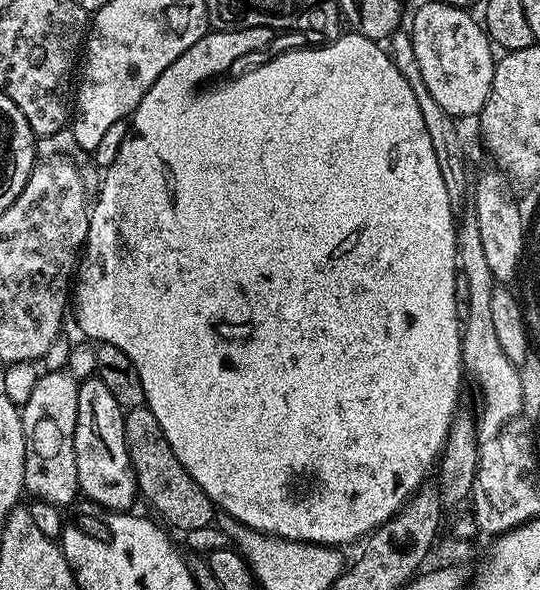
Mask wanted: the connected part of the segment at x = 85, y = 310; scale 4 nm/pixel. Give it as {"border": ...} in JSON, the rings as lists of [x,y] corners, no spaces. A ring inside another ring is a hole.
{"border":[[[242,27],[242,28],[241,28],[241,30],[239,30],[239,31],[214,31],[214,30],[210,30],[210,31],[209,31],[209,32],[208,32],[208,33],[207,33],[207,34],[206,34],[206,35],[205,35],[205,36],[204,36],[204,37],[202,37],[202,39],[200,39],[200,40],[199,40],[199,41],[195,41],[195,45],[191,45],[191,49],[187,49],[187,50],[186,50],[186,51],[184,51],[184,53],[183,53],[183,54],[181,54],[181,55],[180,55],[180,56],[179,56],[179,57],[178,57],[178,58],[177,58],[177,60],[175,60],[175,62],[173,62],[173,63],[172,63],[172,64],[171,64],[171,66],[169,66],[169,67],[168,67],[168,68],[167,68],[167,69],[163,69],[163,73],[162,73],[162,74],[161,74],[161,76],[159,76],[159,77],[158,77],[158,79],[157,79],[157,80],[156,80],[156,81],[155,81],[155,85],[151,85],[151,89],[147,89],[147,93],[146,93],[146,94],[145,94],[145,96],[144,96],[144,97],[143,97],[143,101],[139,101],[139,105],[138,105],[138,106],[137,106],[137,107],[136,107],[136,109],[134,109],[134,110],[133,110],[133,114],[132,114],[132,116],[131,116],[131,118],[130,118],[130,119],[129,119],[129,120],[128,120],[128,125],[129,125],[129,131],[128,131],[128,133],[126,133],[126,135],[125,135],[125,136],[124,136],[124,137],[123,137],[123,145],[122,145],[122,146],[121,146],[121,148],[120,148],[120,149],[119,149],[119,153],[115,153],[115,161],[111,161],[111,165],[110,165],[110,166],[109,166],[109,167],[106,167],[106,168],[104,168],[104,171],[103,171],[103,174],[102,174],[102,175],[105,175],[105,176],[103,176],[103,177],[102,177],[102,179],[101,179],[101,192],[99,192],[99,193],[98,193],[98,195],[95,195],[95,202],[94,202],[94,203],[93,203],[93,204],[92,204],[92,207],[91,207],[91,210],[90,210],[90,212],[89,212],[89,235],[88,235],[88,237],[87,237],[87,238],[86,238],[86,239],[85,239],[85,246],[84,246],[84,248],[83,248],[83,254],[82,254],[82,255],[81,255],[81,256],[80,256],[80,259],[79,259],[79,266],[78,266],[78,267],[77,267],[77,268],[76,268],[76,271],[75,271],[75,307],[76,307],[76,303],[77,303],[77,327],[78,327],[78,329],[79,329],[79,330],[81,330],[81,331],[82,331],[82,333],[83,333],[83,334],[85,334],[85,335],[82,335],[82,336],[84,336],[84,338],[85,338],[85,339],[86,339],[86,340],[89,340],[89,341],[96,341],[96,342],[97,342],[97,343],[98,343],[98,344],[103,344],[103,343],[110,343],[110,344],[111,344],[111,345],[115,345],[115,349],[123,349],[123,353],[127,353],[127,357],[128,357],[128,358],[129,358],[129,360],[130,360],[130,361],[131,361],[131,365],[135,365],[135,369],[136,369],[136,370],[137,370],[137,372],[138,372],[138,373],[139,373],[139,381],[143,381],[143,393],[144,393],[144,394],[145,394],[145,406],[146,406],[146,407],[149,407],[149,408],[150,408],[150,409],[151,409],[151,413],[155,413],[155,421],[159,421],[159,429],[163,429],[163,437],[167,437],[167,445],[171,445],[171,449],[172,449],[172,450],[173,450],[173,452],[174,452],[174,453],[175,453],[175,457],[179,457],[179,465],[183,465],[183,469],[187,469],[187,473],[191,473],[191,477],[195,477],[195,481],[199,481],[199,489],[203,489],[203,493],[207,493],[207,497],[208,497],[208,498],[209,498],[209,499],[210,499],[210,500],[211,500],[211,502],[213,502],[213,505],[214,505],[214,508],[216,508],[216,510],[217,510],[217,511],[218,511],[218,512],[221,512],[221,513],[222,513],[222,512],[225,512],[225,513],[227,513],[227,514],[229,514],[229,515],[230,515],[230,516],[231,516],[231,517],[233,517],[233,518],[234,518],[234,519],[236,519],[236,520],[237,520],[237,521],[239,521],[239,522],[241,522],[241,523],[242,523],[242,524],[243,524],[243,525],[245,525],[245,526],[249,526],[249,527],[250,527],[250,529],[251,529],[251,530],[259,530],[259,531],[261,531],[261,532],[263,532],[263,533],[264,533],[264,534],[269,534],[269,535],[277,535],[277,536],[278,536],[278,537],[279,537],[279,538],[287,538],[287,539],[293,539],[293,540],[294,540],[294,541],[295,541],[295,542],[309,542],[309,543],[318,543],[318,544],[321,544],[321,545],[323,545],[323,546],[325,546],[325,547],[333,547],[333,548],[340,548],[340,549],[341,549],[341,548],[344,548],[344,547],[345,547],[345,546],[346,546],[346,545],[345,545],[345,544],[344,544],[344,543],[353,543],[353,542],[355,542],[355,541],[356,541],[356,539],[361,539],[361,538],[362,538],[362,539],[361,539],[361,540],[364,540],[364,539],[365,539],[365,538],[366,538],[366,537],[368,537],[368,536],[370,536],[370,535],[372,535],[372,534],[373,534],[373,532],[374,532],[374,531],[376,531],[376,530],[377,530],[377,528],[378,528],[378,527],[382,527],[382,525],[383,525],[383,524],[384,524],[384,523],[386,523],[386,522],[388,522],[388,520],[389,520],[389,519],[391,519],[391,518],[393,518],[393,516],[394,516],[394,515],[396,515],[396,514],[397,514],[397,512],[398,512],[398,511],[400,511],[400,510],[401,510],[401,508],[402,508],[402,507],[404,507],[404,506],[405,506],[405,504],[406,504],[406,503],[408,503],[408,501],[409,501],[409,498],[410,498],[410,497],[412,497],[412,495],[414,495],[414,494],[415,494],[415,493],[416,493],[416,492],[417,492],[417,490],[419,490],[419,489],[420,489],[420,488],[421,488],[421,486],[423,486],[423,484],[424,484],[424,483],[425,483],[425,482],[426,482],[426,480],[428,480],[428,479],[425,479],[425,478],[427,478],[427,477],[428,477],[428,475],[429,475],[429,474],[431,474],[431,476],[432,476],[432,475],[433,475],[433,474],[434,474],[434,471],[435,471],[435,468],[436,468],[436,467],[437,467],[437,466],[438,466],[438,463],[439,463],[439,460],[440,460],[440,457],[441,457],[441,455],[442,455],[442,454],[444,454],[444,452],[445,452],[445,442],[446,442],[446,441],[447,441],[447,439],[448,439],[448,437],[449,437],[449,430],[450,430],[450,429],[451,429],[451,425],[452,425],[452,424],[453,424],[453,416],[454,416],[454,415],[456,415],[456,414],[458,414],[458,411],[459,411],[459,406],[458,406],[458,407],[457,407],[457,402],[459,402],[459,401],[460,401],[460,399],[461,399],[461,371],[462,371],[462,375],[463,375],[463,360],[462,360],[462,358],[461,358],[461,332],[462,332],[462,330],[463,330],[463,320],[462,320],[462,319],[460,319],[460,318],[459,318],[459,316],[458,316],[458,315],[457,315],[457,313],[456,313],[456,279],[457,279],[457,276],[458,276],[458,274],[459,274],[459,260],[458,260],[458,258],[457,258],[457,228],[458,228],[458,226],[459,226],[459,223],[458,223],[458,220],[457,220],[457,219],[456,219],[456,218],[455,218],[455,208],[454,208],[454,205],[453,205],[453,203],[452,203],[452,201],[451,201],[451,200],[449,200],[449,199],[448,199],[448,195],[447,195],[447,187],[446,187],[446,186],[445,186],[445,185],[444,185],[444,183],[443,183],[443,176],[442,176],[442,174],[441,174],[441,173],[440,173],[440,169],[439,169],[439,164],[438,164],[438,158],[437,158],[437,157],[435,157],[435,150],[434,150],[434,146],[433,146],[433,144],[432,144],[432,143],[431,143],[431,136],[430,136],[430,134],[429,134],[429,133],[427,133],[427,127],[426,127],[426,126],[425,126],[425,124],[424,124],[424,121],[423,121],[423,115],[422,115],[422,113],[421,113],[421,112],[420,112],[420,109],[419,109],[419,102],[417,102],[417,100],[416,100],[416,99],[415,99],[415,93],[413,93],[413,92],[412,92],[412,89],[411,89],[411,85],[409,85],[409,84],[408,84],[408,83],[407,83],[407,81],[406,81],[406,80],[405,80],[405,79],[404,79],[404,77],[403,77],[403,75],[402,75],[402,74],[401,74],[401,73],[400,73],[400,71],[399,71],[399,69],[398,69],[398,68],[397,68],[397,67],[396,67],[396,65],[395,65],[395,64],[394,64],[394,63],[393,63],[393,61],[392,61],[392,58],[391,58],[391,55],[390,55],[390,52],[389,52],[389,51],[388,51],[388,50],[386,50],[386,48],[385,48],[385,47],[384,47],[384,46],[382,46],[382,44],[381,44],[381,43],[380,43],[380,42],[377,42],[377,41],[374,41],[374,40],[371,40],[371,39],[368,39],[368,38],[367,38],[367,37],[363,37],[363,36],[362,36],[362,35],[359,35],[359,34],[356,34],[356,33],[345,33],[345,34],[342,34],[342,35],[341,35],[341,36],[340,36],[340,37],[337,37],[337,38],[334,38],[334,39],[333,39],[333,40],[332,40],[332,41],[329,41],[329,42],[326,42],[326,43],[329,43],[329,44],[327,44],[327,45],[326,45],[326,47],[305,47],[305,48],[303,48],[303,49],[302,49],[302,51],[285,51],[285,52],[283,52],[283,53],[282,53],[282,55],[277,55],[277,56],[275,56],[275,57],[274,57],[274,59],[269,59],[269,60],[267,60],[267,61],[266,61],[266,63],[261,63],[261,64],[259,64],[259,65],[258,65],[258,67],[253,67],[253,68],[251,68],[251,69],[250,69],[250,71],[249,71],[249,72],[247,72],[247,73],[246,73],[246,75],[241,75],[241,76],[239,76],[239,77],[238,77],[238,79],[217,79],[217,75],[225,75],[225,74],[227,74],[227,73],[228,73],[228,71],[229,71],[229,70],[231,70],[231,69],[232,69],[232,67],[233,67],[233,62],[235,62],[235,61],[236,61],[236,59],[237,59],[237,58],[239,58],[239,57],[240,57],[240,55],[245,55],[245,54],[247,54],[247,53],[248,53],[248,51],[253,51],[253,50],[255,50],[255,49],[256,49],[256,47],[265,47],[265,46],[267,46],[267,45],[268,45],[268,43],[269,43],[269,39],[268,39],[268,37],[269,37],[269,38],[270,38],[270,35],[271,35],[271,32],[270,32],[270,30],[269,30],[269,28],[267,28],[267,27]]]}

